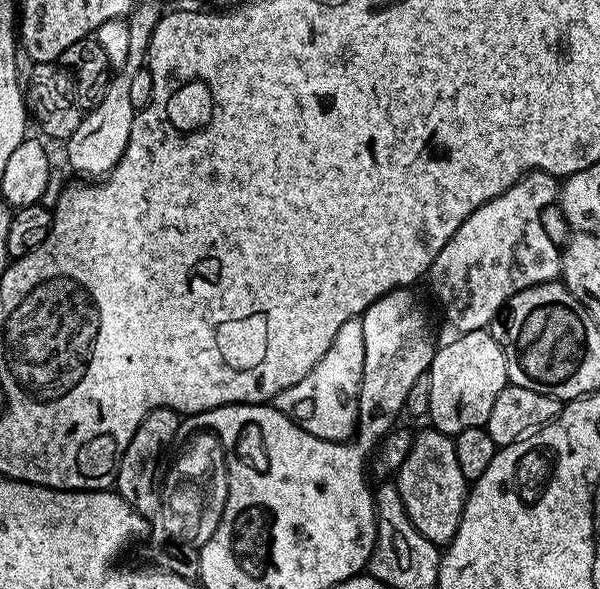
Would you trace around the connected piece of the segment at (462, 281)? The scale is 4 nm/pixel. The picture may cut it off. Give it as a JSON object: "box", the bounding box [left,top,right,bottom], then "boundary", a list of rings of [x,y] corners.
{"box":[429,172,561,333],"boundary":[[[528,172],[523,179],[517,181],[509,190],[505,190],[497,198],[482,204],[449,238],[449,242],[437,254],[437,258],[431,263],[429,281],[431,280],[431,292],[439,299],[447,320],[456,329],[456,333],[477,332],[486,329],[491,321],[498,316],[499,311],[517,294],[526,288],[532,288],[538,284],[550,284],[558,281],[561,276],[561,248],[555,245],[553,237],[547,233],[543,225],[543,211],[550,204],[556,203],[561,191],[561,184],[554,176],[547,172]]]}

